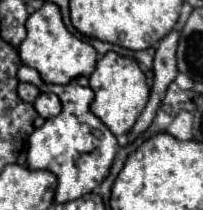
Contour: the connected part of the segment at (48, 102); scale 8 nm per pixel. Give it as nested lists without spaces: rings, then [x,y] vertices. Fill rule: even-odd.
[[[41,92],[33,106],[41,118],[55,118],[61,112],[61,102],[53,92]]]

